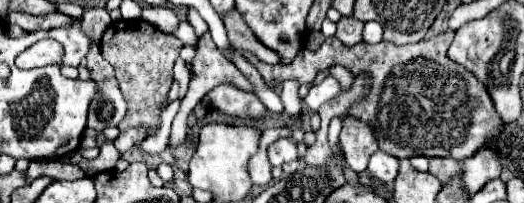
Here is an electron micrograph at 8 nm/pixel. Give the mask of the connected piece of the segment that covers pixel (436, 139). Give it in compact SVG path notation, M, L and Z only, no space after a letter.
M446 31L422 39L416 45L404 47L398 47L390 41L380 41L376 45L362 41L348 47L336 37L328 37L318 51L302 47L296 59L288 65L268 65L250 53L246 53L246 59L254 63L266 83L276 83L278 87L288 79L312 83L317 72L327 70L332 65L344 65L354 71L372 71L374 83L368 97L356 103L350 113L368 121L380 149L394 155L396 159L410 159L416 155L450 155L460 161L474 155L478 147L492 143L498 137L502 123L482 83L478 83L474 75L462 65L448 59L446 51L452 43L452 37L454 31Z

